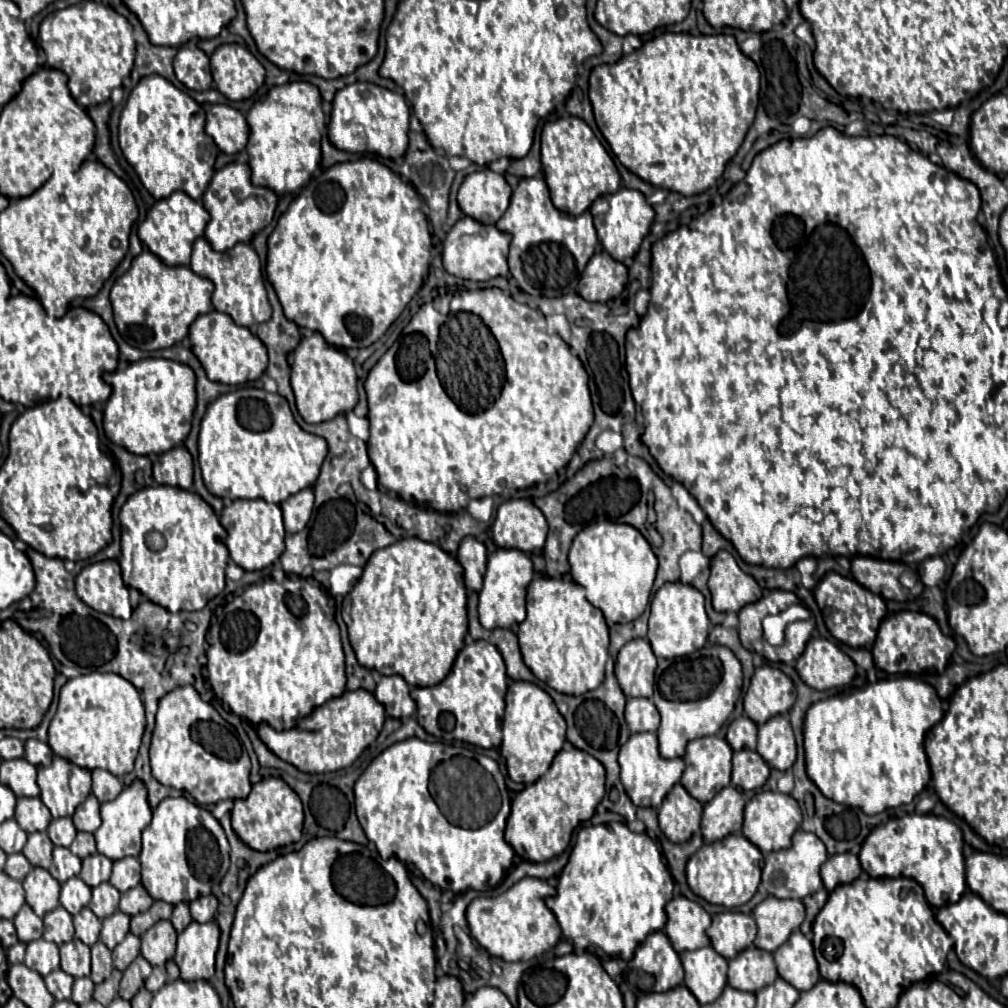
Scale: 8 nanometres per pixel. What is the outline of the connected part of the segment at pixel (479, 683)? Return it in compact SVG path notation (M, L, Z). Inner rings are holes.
M476 640L458 652L450 674L440 684L428 688L416 686L410 690L410 696L418 706L418 724L428 734L440 740L456 738L480 748L498 748L502 742L506 688L508 676L500 650L486 640Z

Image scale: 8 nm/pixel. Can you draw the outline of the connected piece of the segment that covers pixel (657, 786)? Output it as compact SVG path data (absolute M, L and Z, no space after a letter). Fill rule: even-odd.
M654 732L632 734L628 738L628 742L620 748L618 764L622 768L620 778L622 778L622 784L624 784L626 794L630 796L630 800L636 806L650 806L654 810L658 810L658 806L662 804L662 800L670 792L670 788L680 782L680 776L684 772L684 760L682 758L668 760L668 758L660 756L658 740L656 740Z

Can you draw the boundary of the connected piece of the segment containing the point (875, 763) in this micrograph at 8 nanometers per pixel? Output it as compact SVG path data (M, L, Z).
M913 677L884 678L866 688L840 692L814 702L804 718L806 772L820 792L832 802L878 814L886 808L910 804L930 780L930 764L924 752L924 734L942 720L942 700L934 686Z

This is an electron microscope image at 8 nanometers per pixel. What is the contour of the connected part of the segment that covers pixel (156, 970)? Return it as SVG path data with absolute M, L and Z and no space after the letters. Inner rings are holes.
M166 964L163 967L153 967L150 978L146 978L146 988L148 988L150 992L156 992L156 990L160 990L160 988L167 983L170 982L168 982L168 970L166 970Z

